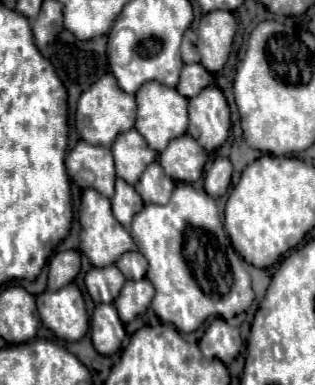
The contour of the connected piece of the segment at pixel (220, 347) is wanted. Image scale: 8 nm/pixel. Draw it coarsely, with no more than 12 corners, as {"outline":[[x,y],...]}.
{"outline":[[214,319],[198,345],[208,361],[230,365],[240,331]]}

